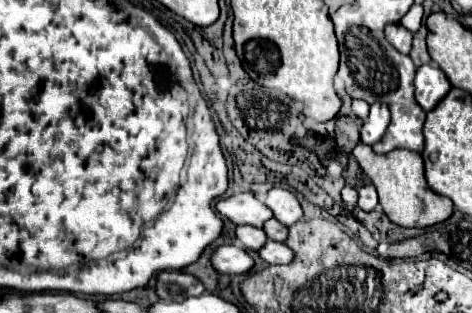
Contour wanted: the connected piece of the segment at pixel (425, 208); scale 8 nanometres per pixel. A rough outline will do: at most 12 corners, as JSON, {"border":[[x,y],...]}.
{"border":[[352,150],[384,214],[404,228],[448,220],[412,150]]}

